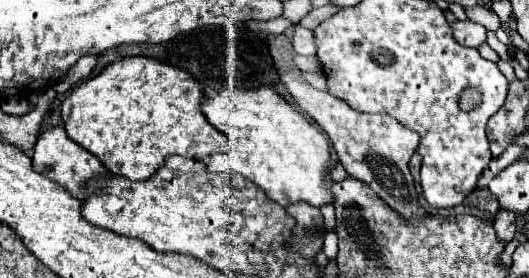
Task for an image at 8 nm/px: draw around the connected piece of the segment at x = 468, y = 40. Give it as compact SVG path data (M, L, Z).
M453 21L451 29L453 29L453 37L461 45L479 47L485 41L485 27L475 21Z

